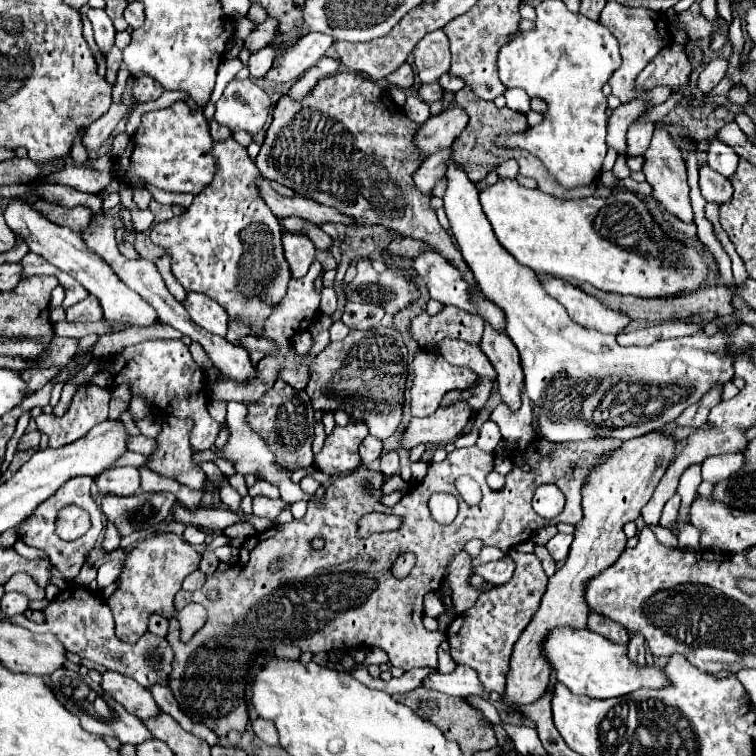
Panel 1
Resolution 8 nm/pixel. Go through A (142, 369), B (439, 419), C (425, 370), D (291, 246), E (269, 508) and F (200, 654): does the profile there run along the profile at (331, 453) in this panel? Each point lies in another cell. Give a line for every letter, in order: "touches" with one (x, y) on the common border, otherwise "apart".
A: apart
B: apart
C: apart
D: apart
E: apart
F: touches (347, 473)

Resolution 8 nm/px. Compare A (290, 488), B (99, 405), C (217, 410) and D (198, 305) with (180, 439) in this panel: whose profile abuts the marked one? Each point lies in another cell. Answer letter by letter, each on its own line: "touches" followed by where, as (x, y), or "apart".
A: touches (194, 461)
B: apart
C: apart
D: apart

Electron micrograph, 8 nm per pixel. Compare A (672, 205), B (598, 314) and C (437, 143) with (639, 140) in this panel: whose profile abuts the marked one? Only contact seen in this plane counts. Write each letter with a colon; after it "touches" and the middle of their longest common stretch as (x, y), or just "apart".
A: touches (649, 143)
B: apart
C: apart

